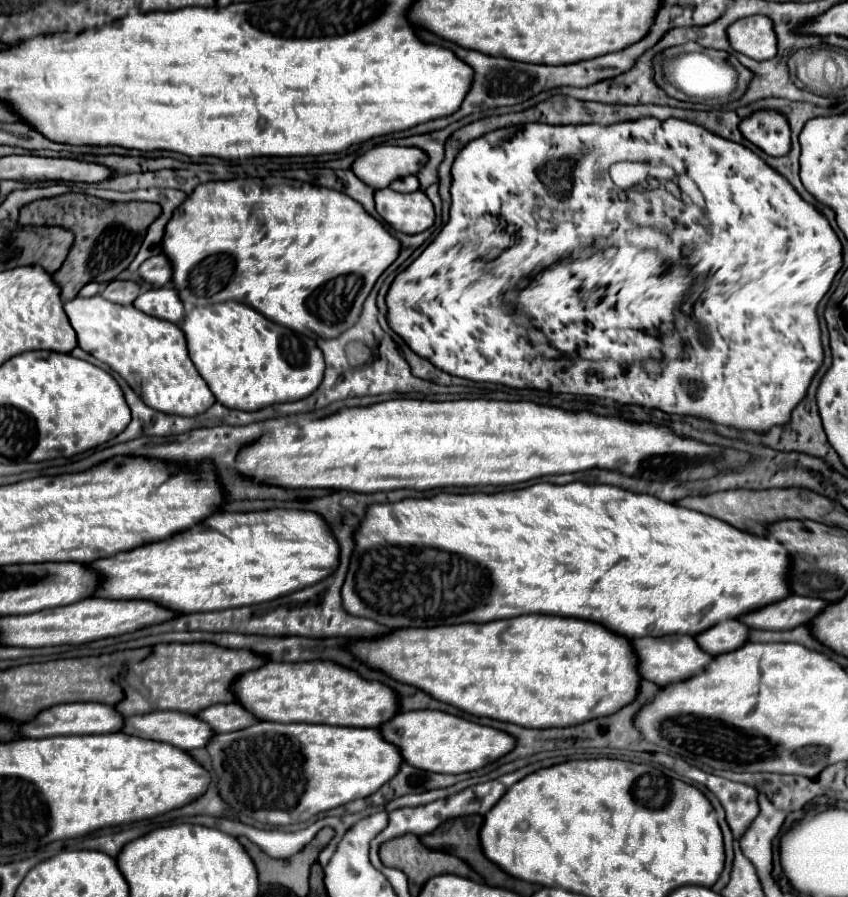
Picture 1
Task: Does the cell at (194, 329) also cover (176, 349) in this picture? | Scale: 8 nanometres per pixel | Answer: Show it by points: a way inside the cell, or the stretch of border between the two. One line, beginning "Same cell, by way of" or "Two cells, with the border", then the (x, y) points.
Two cells, with the border (180, 324), (186, 337), (191, 361), (197, 368), (199, 375), (207, 382), (209, 389), (211, 389), (215, 396), (216, 402)

